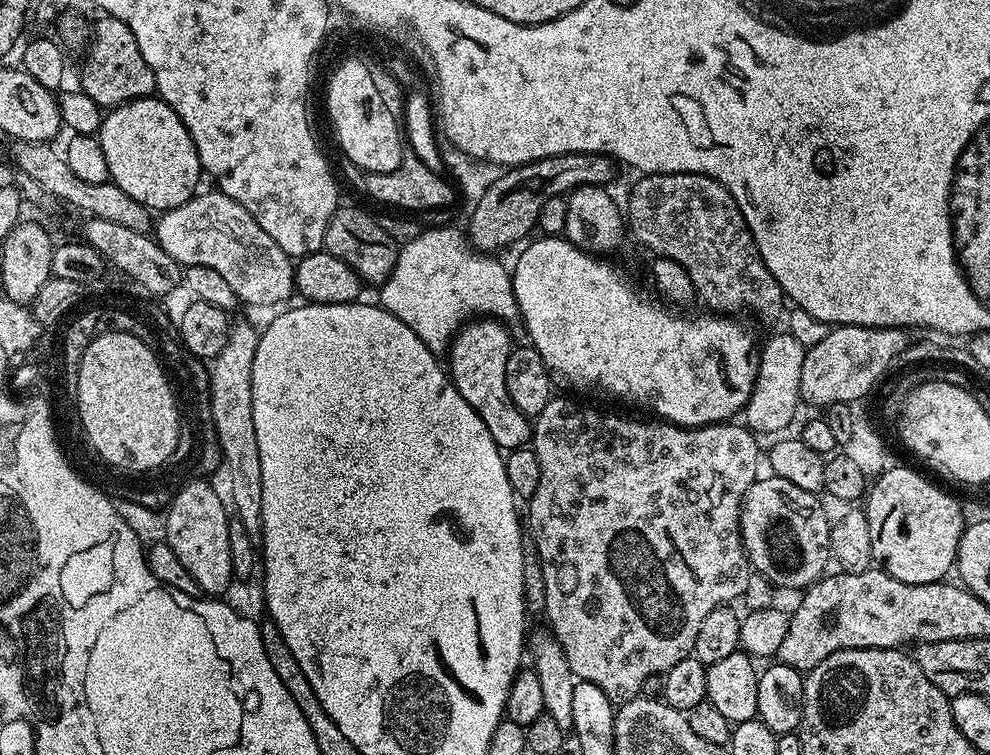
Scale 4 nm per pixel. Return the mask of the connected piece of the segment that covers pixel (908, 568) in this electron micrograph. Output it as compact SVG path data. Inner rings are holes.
M897 466L892 468L888 473L884 473L881 476L875 477L873 486L871 485L870 491L867 493L866 511L869 520L870 530L870 546L872 547L872 559L878 565L880 571L890 574L894 578L898 578L898 582L906 582L907 584L938 584L945 579L944 576L949 571L953 571L956 563L956 555L958 554L958 546L960 545L960 539L964 533L966 527L965 520L963 518L963 510L961 508L961 501L955 500L948 492L943 492L936 484L931 484L924 476L919 476L912 468L903 468L903 466Z

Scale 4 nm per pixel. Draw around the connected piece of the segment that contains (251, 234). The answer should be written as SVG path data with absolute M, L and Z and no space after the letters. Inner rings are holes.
M224 192L197 193L182 206L161 213L154 224L154 238L176 263L207 266L230 285L242 304L258 308L276 306L295 293L295 265L278 242L255 222L244 206Z

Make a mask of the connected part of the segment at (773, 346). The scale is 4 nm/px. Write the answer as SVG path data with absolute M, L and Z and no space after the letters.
M776 334L758 356L756 380L742 416L753 433L774 434L786 429L794 420L800 399L802 365L807 347L792 334Z

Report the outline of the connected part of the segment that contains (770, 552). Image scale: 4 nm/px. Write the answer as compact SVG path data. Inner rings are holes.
M771 474L765 476L765 480L764 477L757 478L746 490L740 507L740 533L749 565L777 589L807 589L825 575L824 567L830 563L829 544L832 524L830 519L828 520L828 512L820 505L821 497L817 493L802 490L791 482L786 482L786 478L778 478Z

